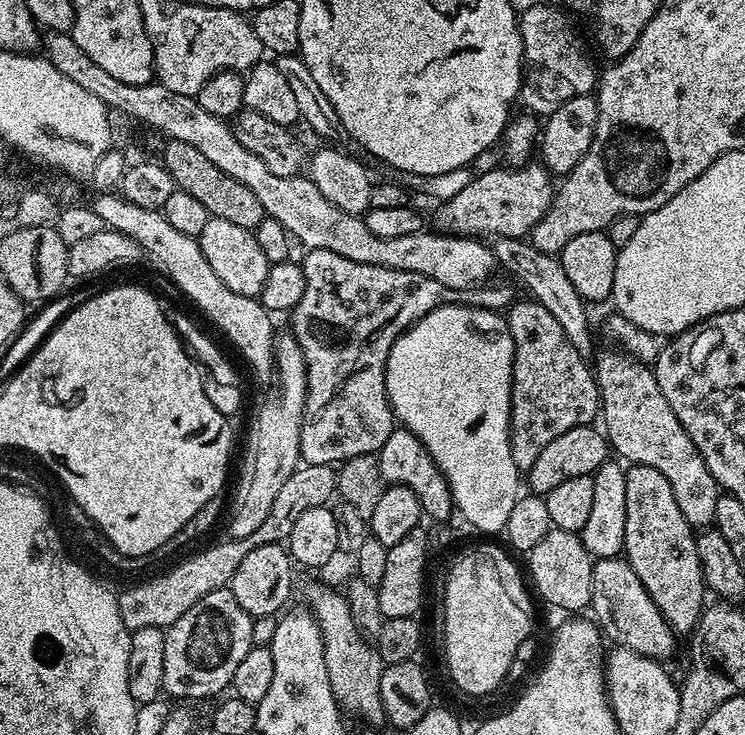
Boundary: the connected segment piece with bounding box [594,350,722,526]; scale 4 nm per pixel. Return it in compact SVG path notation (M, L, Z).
M601 351L594 360L594 375L600 387L602 420L604 416L602 431L608 437L611 451L621 461L654 466L654 470L658 470L658 474L663 474L666 482L670 482L670 490L674 490L682 518L694 526L711 525L714 509L718 507L718 498L722 494L714 474L706 470L706 462L702 462L698 446L690 442L690 434L686 434L682 422L678 422L678 414L674 414L674 410L670 410L670 402L662 398L655 371L633 360L627 352L615 351Z

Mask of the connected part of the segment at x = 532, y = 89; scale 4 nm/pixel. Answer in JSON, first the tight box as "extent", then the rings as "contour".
{"extent":[518,2,598,116],"contour":[[[542,2],[538,6],[523,9],[518,18],[520,21],[520,37],[523,40],[524,60],[520,100],[527,107],[525,109],[536,116],[547,116],[553,113],[558,106],[562,106],[570,98],[589,95],[598,82],[597,69],[594,70],[594,66],[588,58],[588,48],[585,42],[574,34],[571,24],[566,20],[568,18],[567,13],[559,7],[556,9],[547,4]]]}

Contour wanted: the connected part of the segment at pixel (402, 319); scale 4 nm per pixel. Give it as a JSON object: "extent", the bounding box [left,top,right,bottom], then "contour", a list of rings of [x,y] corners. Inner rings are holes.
{"extent":[290,248,518,460],"contour":[[[314,248],[303,254],[306,290],[290,313],[290,334],[298,342],[306,362],[305,418],[300,431],[308,434],[313,424],[317,441],[332,436],[332,444],[344,460],[379,453],[394,430],[384,375],[390,350],[405,328],[440,307],[449,296],[461,304],[498,313],[511,308],[518,296],[508,284],[488,282],[477,288],[449,292],[442,282],[426,274],[350,262],[350,258],[342,258],[342,254],[330,250]],[[340,387],[344,387],[348,404],[335,408],[332,399]]]}

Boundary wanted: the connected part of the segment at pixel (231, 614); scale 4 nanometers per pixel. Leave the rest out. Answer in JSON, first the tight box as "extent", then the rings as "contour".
{"extent":[162,587,254,702],"contour":[[[231,587],[216,589],[198,599],[164,633],[166,655],[162,665],[163,691],[169,692],[169,697],[177,696],[180,702],[204,700],[207,696],[219,697],[231,685],[234,670],[238,670],[242,658],[246,658],[254,646],[252,622],[253,617],[248,616],[242,606],[238,606],[238,598],[234,598]]]}

